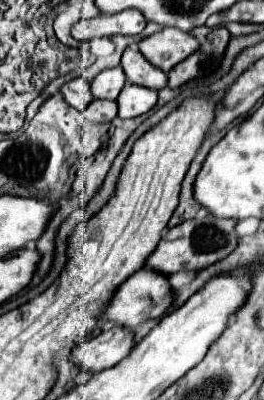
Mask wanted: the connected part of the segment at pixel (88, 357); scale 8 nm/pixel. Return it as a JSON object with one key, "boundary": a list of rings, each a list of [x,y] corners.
{"boundary":[[[115,326],[91,338],[89,342],[79,344],[71,356],[73,356],[73,362],[79,364],[85,372],[95,374],[119,364],[123,356],[129,356],[129,350],[133,350],[135,344],[137,344],[137,338],[133,330]]]}

